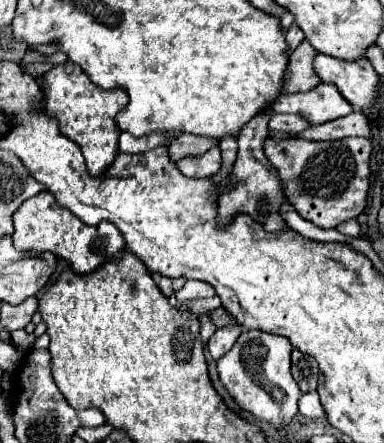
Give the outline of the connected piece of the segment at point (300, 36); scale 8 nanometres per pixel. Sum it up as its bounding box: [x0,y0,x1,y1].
[286,23,304,55]

